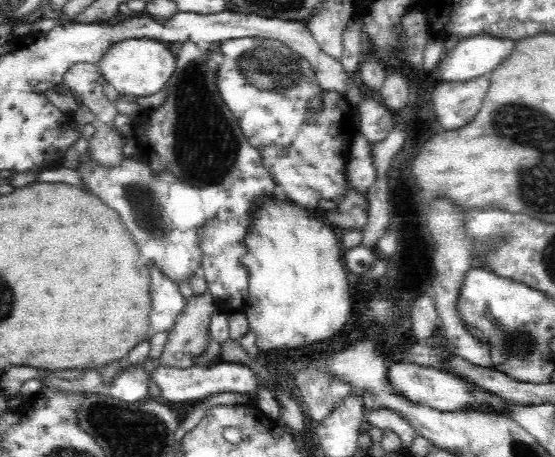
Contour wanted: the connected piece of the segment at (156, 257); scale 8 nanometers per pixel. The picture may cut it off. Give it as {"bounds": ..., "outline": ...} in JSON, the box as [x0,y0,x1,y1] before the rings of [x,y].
{"bounds":[34,159,207,284],"outline":[[[126,159],[117,168],[104,168],[97,163],[93,166],[82,164],[79,170],[69,168],[41,169],[34,181],[57,182],[79,186],[85,182],[90,192],[99,196],[109,208],[117,211],[140,250],[146,264],[154,263],[165,276],[177,284],[189,279],[191,274],[199,274],[201,244],[197,230],[207,222],[201,190],[175,179],[169,172],[156,176],[144,159],[134,162]]]}

